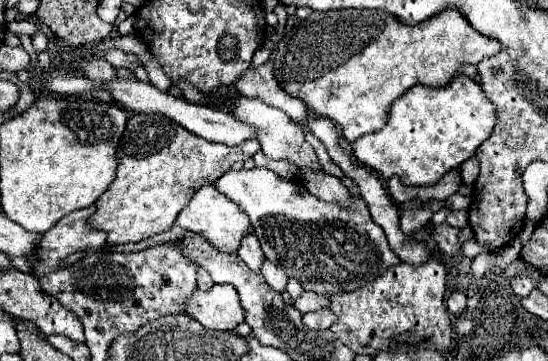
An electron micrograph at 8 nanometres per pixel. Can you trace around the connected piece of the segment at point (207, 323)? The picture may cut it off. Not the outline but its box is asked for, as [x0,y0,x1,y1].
[184,285,244,331]

